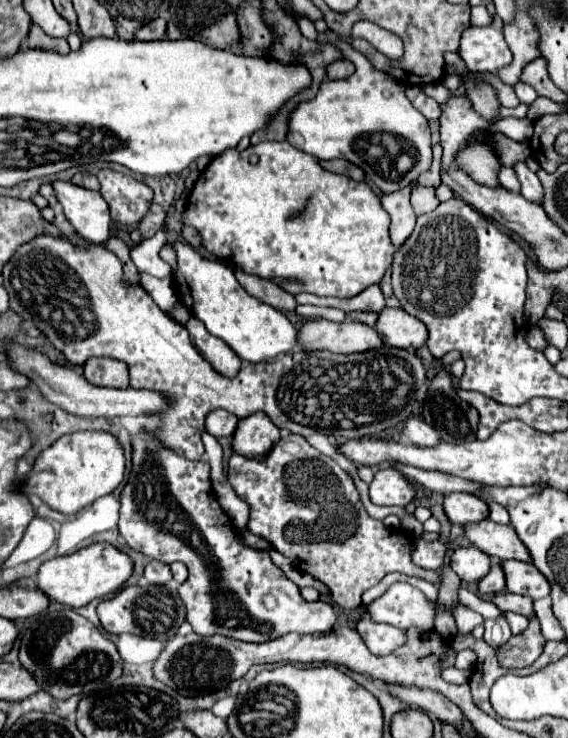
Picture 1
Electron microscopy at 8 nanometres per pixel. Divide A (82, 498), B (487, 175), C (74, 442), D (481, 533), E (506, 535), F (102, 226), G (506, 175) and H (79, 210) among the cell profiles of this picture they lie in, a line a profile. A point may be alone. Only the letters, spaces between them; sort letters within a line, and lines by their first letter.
A C
B
D E
F H
G

